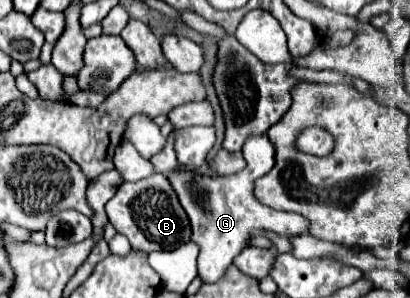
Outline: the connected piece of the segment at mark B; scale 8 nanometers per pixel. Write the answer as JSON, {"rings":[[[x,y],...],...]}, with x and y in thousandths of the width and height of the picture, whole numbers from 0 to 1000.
{"rings":[[[398,584],[359,591],[339,611],[300,611],[285,651],[256,691],[266,745],[280,772],[315,799],[324,832],[378,846],[378,839],[427,839],[441,819],[461,812],[466,758],[456,718],[446,711],[412,604]]]}

